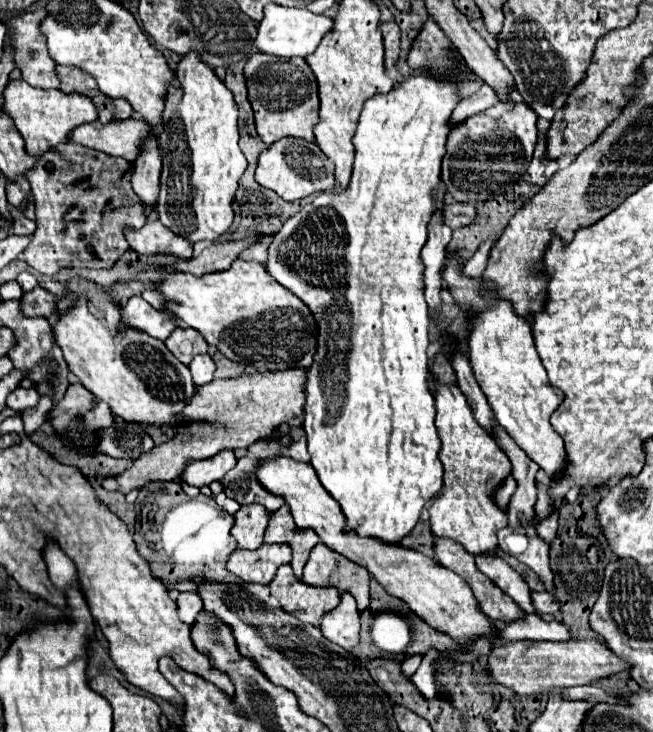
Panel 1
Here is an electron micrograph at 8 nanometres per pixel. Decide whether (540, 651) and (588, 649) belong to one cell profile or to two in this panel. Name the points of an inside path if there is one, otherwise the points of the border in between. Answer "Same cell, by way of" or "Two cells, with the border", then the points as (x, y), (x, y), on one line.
Same cell, by way of (567, 654)

